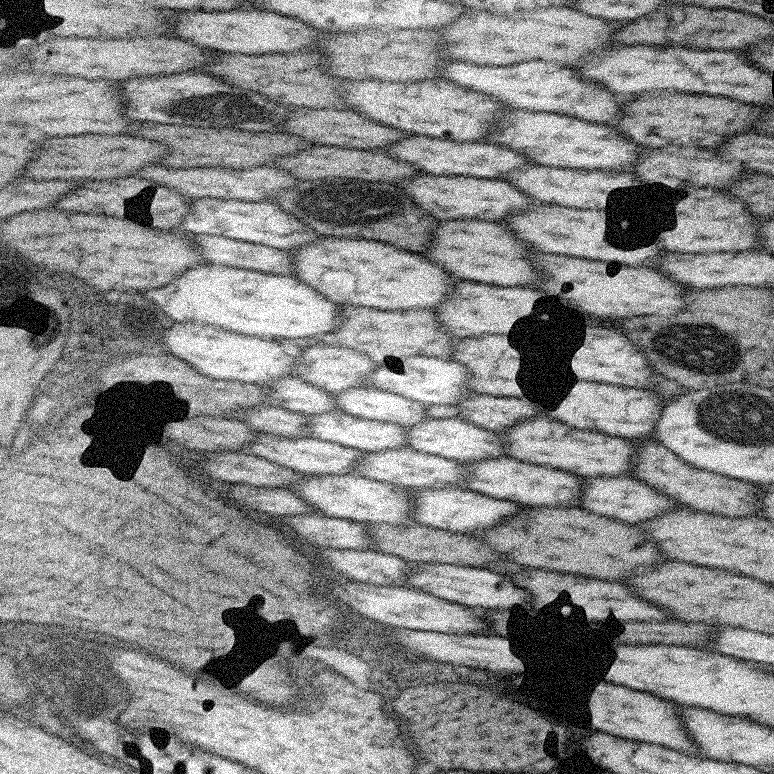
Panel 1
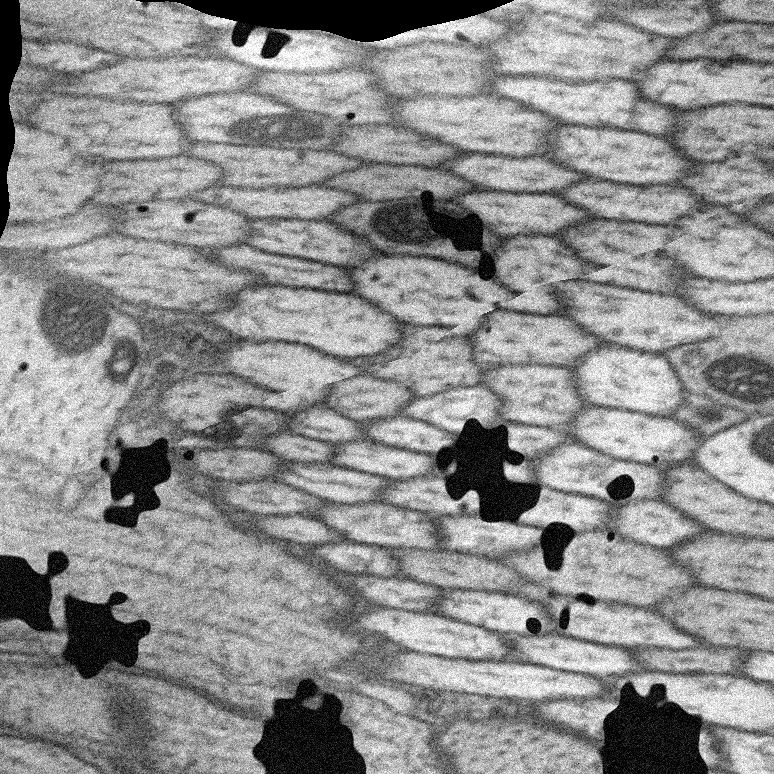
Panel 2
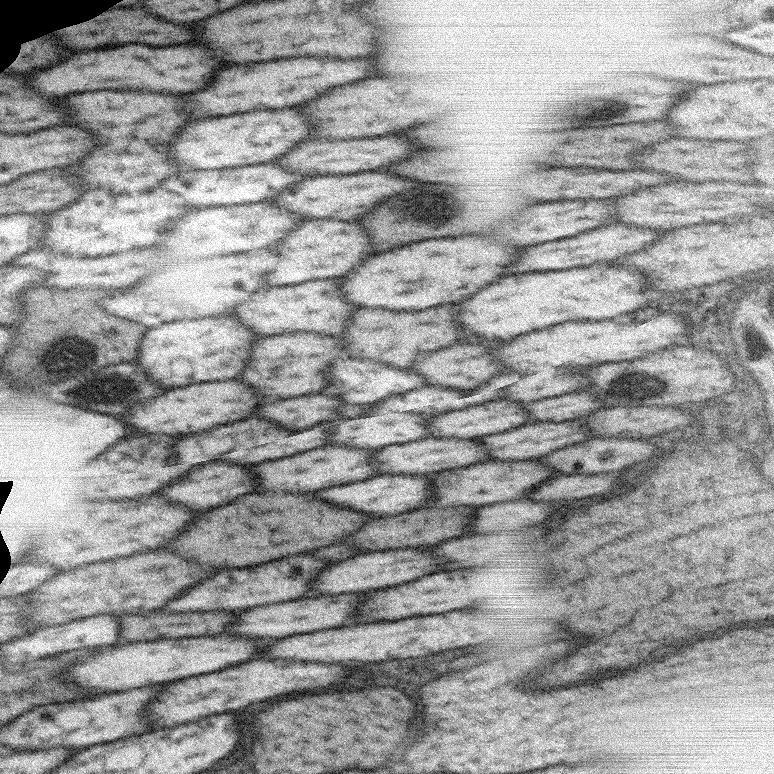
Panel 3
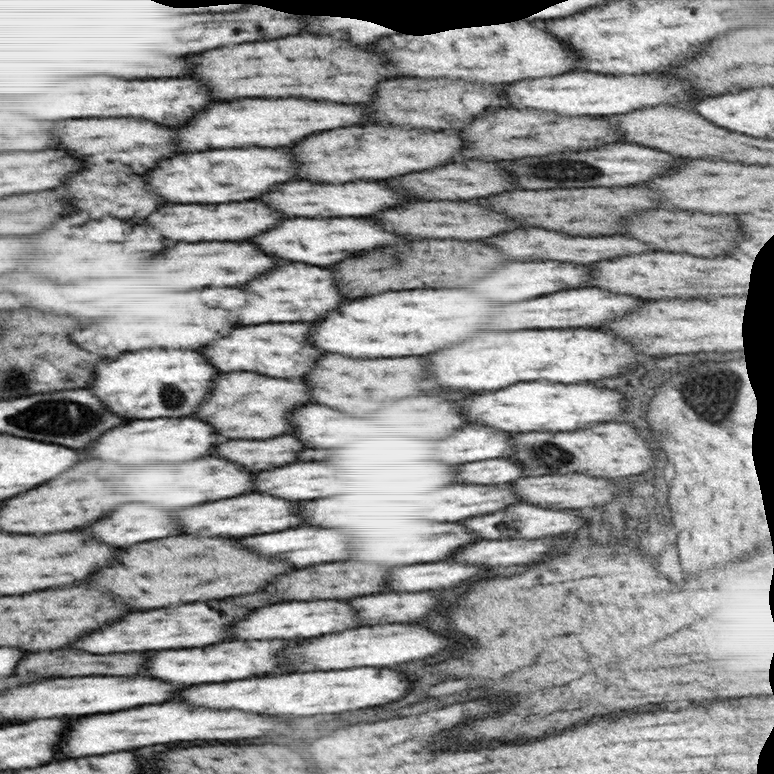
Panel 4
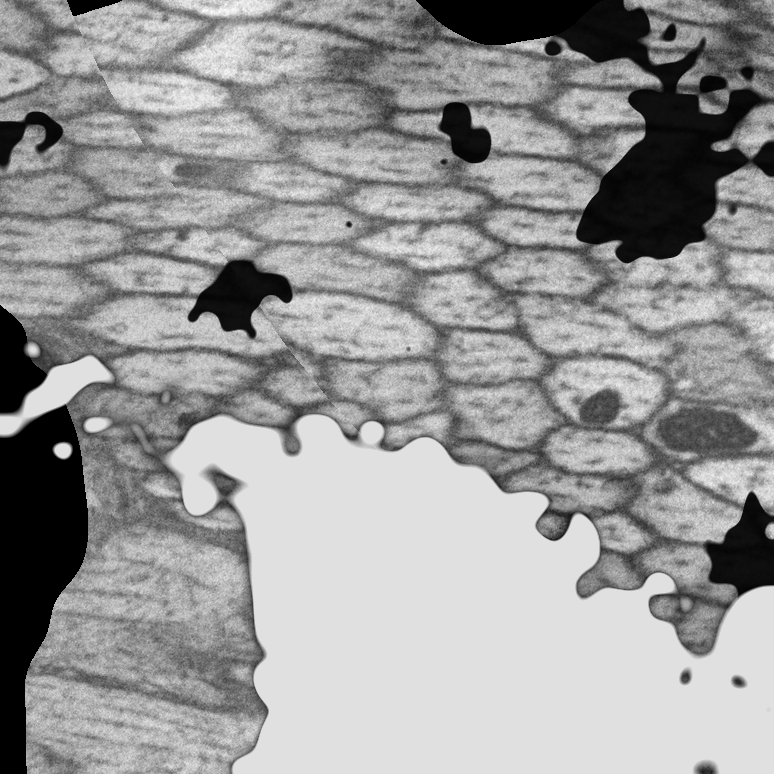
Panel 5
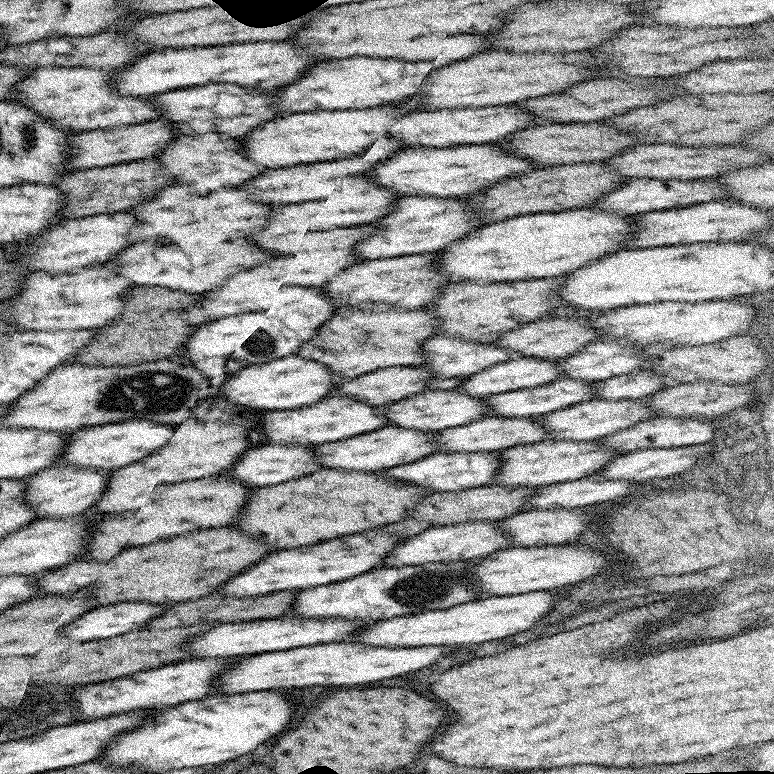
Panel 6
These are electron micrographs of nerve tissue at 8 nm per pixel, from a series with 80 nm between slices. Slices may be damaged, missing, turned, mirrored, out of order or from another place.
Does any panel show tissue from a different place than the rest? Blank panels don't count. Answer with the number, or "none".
none

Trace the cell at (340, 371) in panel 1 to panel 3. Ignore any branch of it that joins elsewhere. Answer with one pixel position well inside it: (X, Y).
(463, 368)

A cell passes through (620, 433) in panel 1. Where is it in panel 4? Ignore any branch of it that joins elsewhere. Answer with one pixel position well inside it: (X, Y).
(138, 443)

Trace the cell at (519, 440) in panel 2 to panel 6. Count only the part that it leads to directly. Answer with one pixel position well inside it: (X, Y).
(395, 384)

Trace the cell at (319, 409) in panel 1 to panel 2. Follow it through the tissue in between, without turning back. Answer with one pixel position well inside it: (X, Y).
(324, 425)

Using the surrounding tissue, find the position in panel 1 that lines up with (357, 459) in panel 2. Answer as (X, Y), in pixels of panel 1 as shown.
(306, 427)

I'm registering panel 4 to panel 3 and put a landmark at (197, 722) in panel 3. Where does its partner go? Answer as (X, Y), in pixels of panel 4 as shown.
(78, 763)

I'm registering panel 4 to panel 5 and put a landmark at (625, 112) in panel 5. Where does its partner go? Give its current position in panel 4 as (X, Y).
(156, 101)

